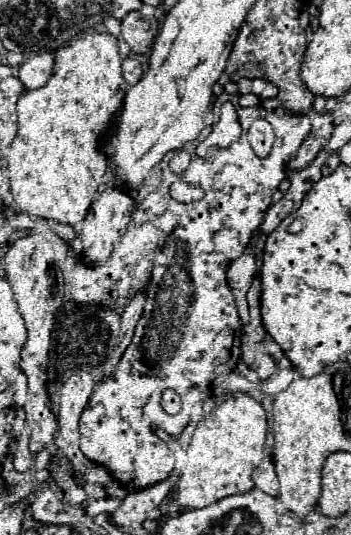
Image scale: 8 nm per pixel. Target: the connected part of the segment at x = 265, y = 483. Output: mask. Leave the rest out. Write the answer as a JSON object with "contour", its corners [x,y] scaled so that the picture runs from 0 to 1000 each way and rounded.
{"contour":[[[764,856],[724,879],[718,897],[724,897],[735,916],[746,916],[746,920],[758,920],[758,923],[769,923],[781,931],[792,927],[792,916],[798,916],[792,893],[786,893],[786,882],[781,882],[781,867]]]}

